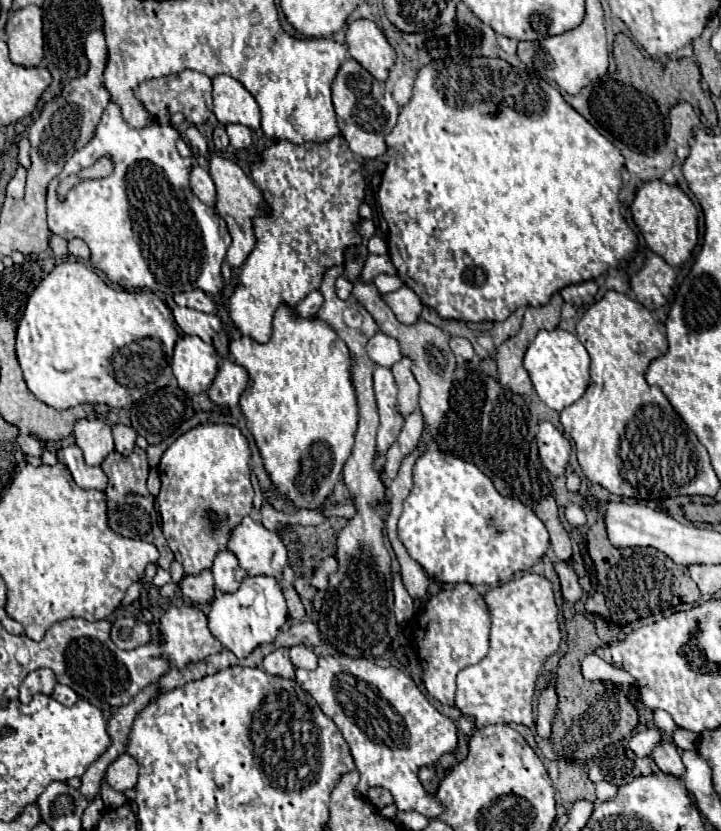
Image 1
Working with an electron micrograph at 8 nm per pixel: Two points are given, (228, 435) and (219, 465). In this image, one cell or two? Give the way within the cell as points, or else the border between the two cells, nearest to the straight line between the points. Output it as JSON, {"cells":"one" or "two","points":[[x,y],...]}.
{"cells":"one","points":[[227,461]]}

